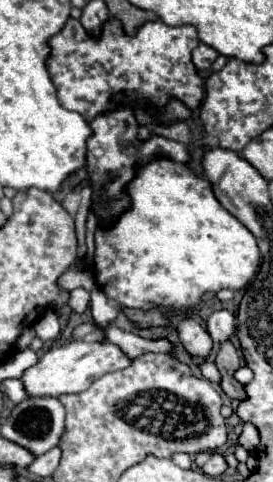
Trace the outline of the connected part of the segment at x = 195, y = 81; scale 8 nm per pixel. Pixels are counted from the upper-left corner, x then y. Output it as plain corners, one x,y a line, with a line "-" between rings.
111,16
107,20
107,24
103,24
103,32
95,38
95,36
87,36
87,30
81,26
81,22
77,18
69,18
65,22
65,26
61,28
61,32
57,32
49,40
51,54
47,58
47,70
49,70
51,82
57,88
59,104
67,110
79,112
87,122
91,122
95,116
99,116
99,112
103,112
103,108
111,108
111,96
119,96
119,92
123,92
123,96
127,96
127,104
131,104
131,110
135,110
137,106
141,106
141,108
153,106
153,108
161,110
161,108
165,108
165,104
171,98
177,98
187,108
195,110
205,96
203,78
197,74
197,68
191,62
191,52
199,44
201,42
197,38
195,26
167,26
165,22
157,20
157,22
143,24
135,36
127,36
123,32
123,26
119,24
119,20
115,20

